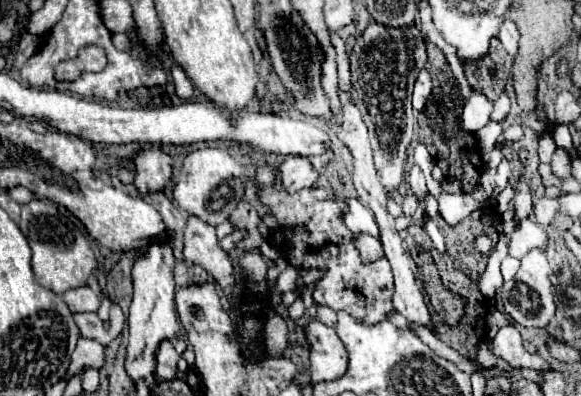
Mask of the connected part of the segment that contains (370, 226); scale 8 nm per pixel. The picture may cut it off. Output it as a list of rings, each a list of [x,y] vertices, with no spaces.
[[[357,198],[349,200],[349,212],[343,216],[345,226],[355,232],[355,234],[371,234],[375,238],[379,238],[379,228],[375,222],[375,216],[371,214],[371,210],[367,206],[363,206]]]

